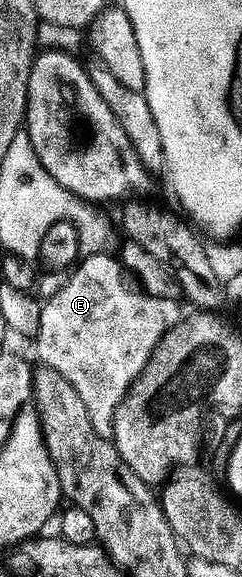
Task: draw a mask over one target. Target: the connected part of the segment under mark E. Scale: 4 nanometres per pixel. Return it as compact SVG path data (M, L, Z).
M111 253L80 258L68 279L40 306L39 331L33 337L40 360L77 389L93 429L106 439L112 438L115 410L132 380L164 332L181 317L174 298L162 299L131 288L123 283L123 275L120 260Z

